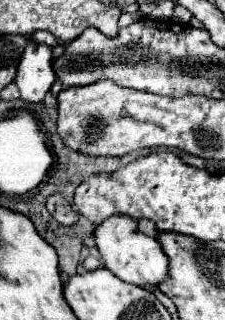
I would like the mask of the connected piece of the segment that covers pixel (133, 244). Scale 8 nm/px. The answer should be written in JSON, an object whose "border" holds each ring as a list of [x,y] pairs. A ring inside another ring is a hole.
{"border":[[[110,216],[94,230],[96,246],[102,254],[102,262],[108,270],[112,270],[120,280],[136,284],[136,286],[158,286],[168,278],[168,256],[162,252],[156,238],[150,238],[142,232],[130,232],[128,226],[136,226],[136,220],[128,216]]]}

